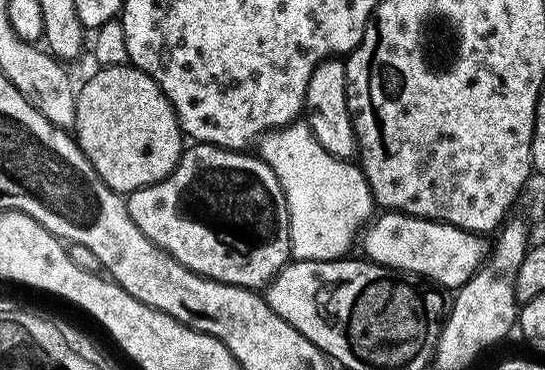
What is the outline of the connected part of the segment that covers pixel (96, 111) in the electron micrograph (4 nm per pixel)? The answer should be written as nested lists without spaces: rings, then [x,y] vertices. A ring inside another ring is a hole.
[[[130,62],[96,67],[96,72],[77,88],[77,127],[73,135],[93,170],[114,192],[130,194],[161,181],[176,168],[185,147],[185,134],[175,107],[148,72]]]

